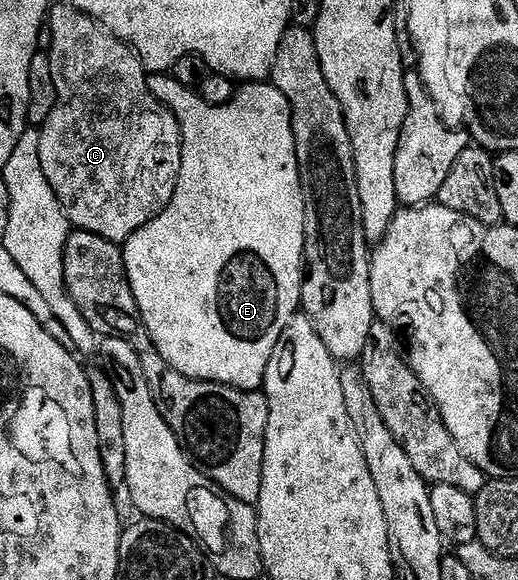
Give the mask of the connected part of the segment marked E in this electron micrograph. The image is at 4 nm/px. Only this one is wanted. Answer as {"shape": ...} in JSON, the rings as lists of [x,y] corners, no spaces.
{"shape":[[[169,73],[150,74],[146,79],[150,94],[174,113],[182,133],[182,167],[178,183],[174,185],[172,200],[148,224],[144,224],[122,246],[122,259],[126,275],[136,296],[138,314],[146,325],[148,336],[164,356],[164,360],[176,372],[200,382],[218,382],[221,386],[235,386],[238,390],[263,389],[268,360],[280,340],[282,325],[292,315],[299,313],[302,305],[302,280],[304,277],[304,192],[300,184],[300,168],[296,160],[296,140],[292,132],[286,97],[269,81],[247,82],[235,89],[234,97],[219,106],[210,106],[199,98],[193,89],[180,84]]]}

